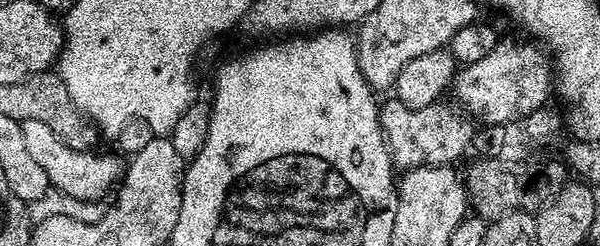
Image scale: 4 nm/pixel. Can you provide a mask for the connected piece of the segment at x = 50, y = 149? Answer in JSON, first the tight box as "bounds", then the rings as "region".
{"bounds":[21,119,124,202],"region":[[[36,119],[23,121],[21,126],[28,152],[32,159],[36,159],[36,163],[40,163],[40,167],[44,167],[44,175],[48,175],[55,190],[74,196],[78,200],[101,202],[104,198],[102,196],[123,180],[124,161],[116,154],[68,147],[60,139],[56,139],[56,135],[52,135],[52,131],[44,127],[44,123],[36,123]]]}

